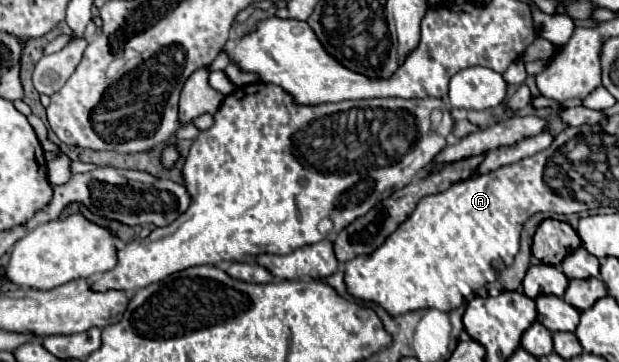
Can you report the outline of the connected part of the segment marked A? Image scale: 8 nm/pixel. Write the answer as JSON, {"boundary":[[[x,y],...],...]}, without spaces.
{"boundary":[[[532,155],[532,157],[522,159],[522,161],[518,161],[518,163],[504,165],[504,167],[500,167],[500,169],[496,169],[496,171],[490,171],[490,173],[476,175],[476,177],[470,177],[470,179],[466,179],[466,181],[454,183],[454,185],[450,185],[450,187],[448,187],[446,191],[442,191],[442,193],[422,197],[422,201],[418,203],[416,211],[414,211],[414,213],[412,213],[412,215],[410,215],[410,217],[408,217],[408,219],[406,219],[406,221],[398,227],[398,231],[396,231],[396,233],[392,233],[392,235],[386,239],[386,243],[384,243],[380,249],[376,249],[372,255],[366,255],[366,257],[356,257],[356,259],[346,261],[346,277],[344,277],[344,281],[346,281],[348,293],[350,293],[350,295],[354,295],[354,297],[358,297],[358,299],[364,299],[364,301],[374,301],[374,303],[382,305],[382,307],[384,307],[390,315],[402,315],[402,313],[408,313],[408,311],[418,311],[418,309],[426,309],[426,307],[436,307],[436,309],[442,309],[442,311],[451,311],[456,309],[456,307],[460,307],[460,299],[465,301],[468,296],[466,293],[472,294],[476,290],[480,289],[480,287],[484,287],[486,283],[496,281],[498,273],[500,273],[502,269],[506,269],[506,267],[510,267],[510,265],[514,263],[514,257],[516,257],[516,253],[518,253],[518,243],[520,243],[520,229],[522,229],[524,221],[528,221],[534,213],[558,213],[558,215],[572,215],[572,213],[580,213],[580,211],[588,209],[588,205],[586,205],[586,203],[580,203],[580,201],[574,201],[574,199],[562,199],[560,195],[556,195],[556,193],[548,187],[548,183],[546,183],[544,179],[536,177],[536,175],[544,175],[544,171],[542,171],[542,173],[538,173],[536,169],[538,169],[538,167],[536,167],[536,155]]]}

